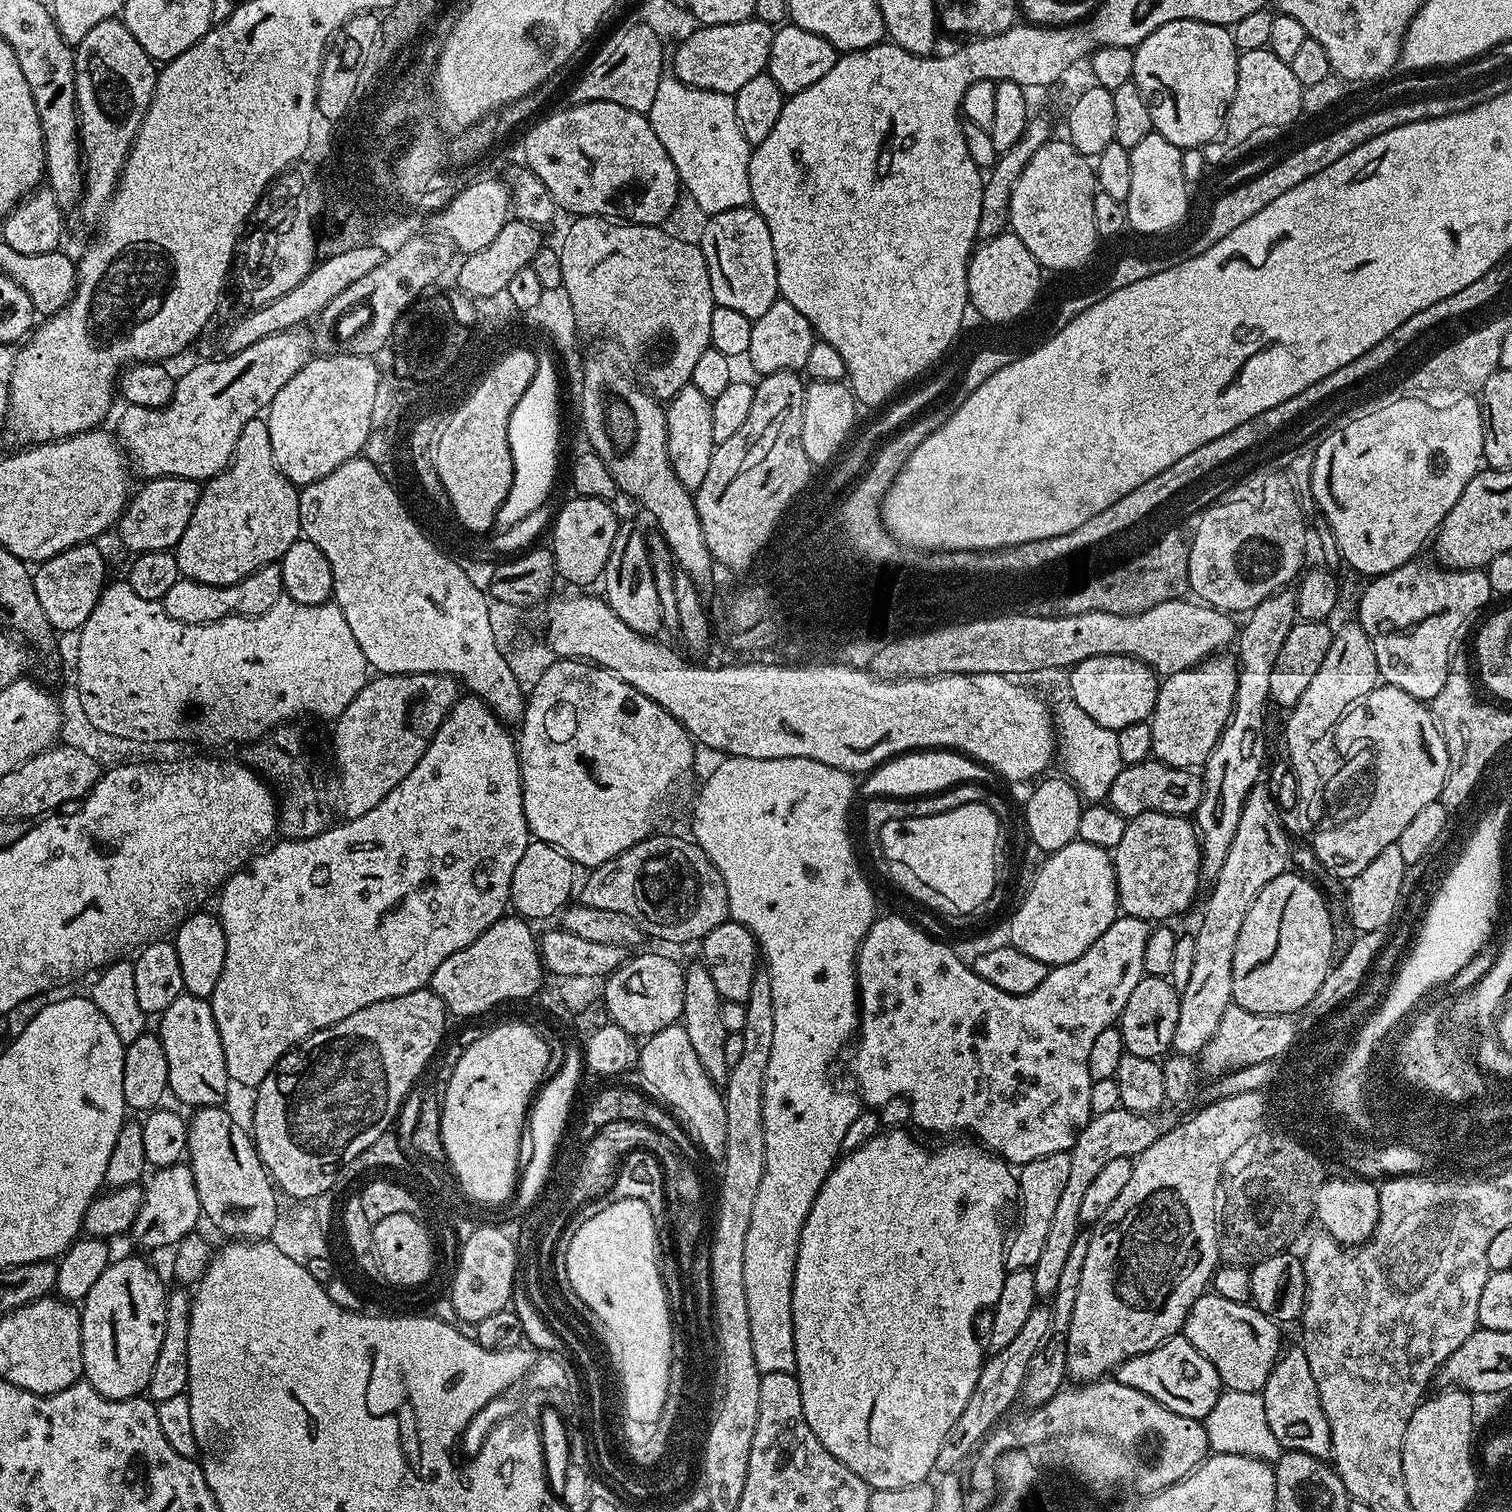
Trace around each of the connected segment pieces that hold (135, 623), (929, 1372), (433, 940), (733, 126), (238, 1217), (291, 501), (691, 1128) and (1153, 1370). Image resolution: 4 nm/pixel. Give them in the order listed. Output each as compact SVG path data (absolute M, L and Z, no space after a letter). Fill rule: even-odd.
M120 578L107 585L98 598L90 618L80 628L75 648L78 652L77 688L81 694L82 707L94 726L108 735L133 739L141 746L148 746L151 740L197 740L200 744L228 744L231 740L239 742L259 741L277 726L295 721L295 716L321 716L328 722L335 721L346 706L354 701L355 695L362 690L370 679L368 659L362 654L362 646L354 639L350 625L346 623L346 614L334 602L327 604L303 604L287 598L281 598L261 616L227 616L209 624L187 624L178 622L166 614L159 600L146 601L131 589L127 579Z
M881 1130L868 1139L861 1148L855 1148L854 1151L841 1155L835 1166L830 1170L826 1182L822 1182L822 1190L818 1190L818 1198L814 1198L814 1202L810 1206L810 1214L806 1214L806 1222L802 1226L802 1234L798 1242L798 1258L794 1262L794 1286L792 1287L794 1354L796 1355L796 1371L794 1375L798 1386L802 1390L802 1414L806 1414L806 1422L810 1422L810 1430L814 1430L818 1442L822 1442L822 1446L826 1446L826 1450L830 1450L830 1454L834 1454L834 1458L838 1458L838 1462L850 1466L850 1470L854 1470L854 1474L858 1474L858 1478L862 1478L862 1482L866 1482L869 1489L898 1490L898 1486L914 1486L927 1481L928 1476L936 1468L938 1450L942 1450L942 1442L946 1438L946 1434L950 1434L950 1426L954 1426L954 1422L958 1422L958 1414L962 1414L962 1410L966 1410L966 1402L970 1402L970 1394L974 1394L974 1386L978 1383L980 1365L986 1359L986 1352L982 1347L981 1337L980 1340L976 1337L976 1328L972 1323L975 1322L976 1315L983 1308L984 1311L991 1309L992 1305L998 1302L998 1294L1002 1294L1002 1282L1006 1275L1004 1266L1006 1232L1004 1236L1003 1216L1004 1211L1011 1204L1013 1207L1017 1203L1020 1195L1020 1185L1017 1173L1013 1171L1008 1161L1001 1160L999 1156L985 1150L979 1143L971 1143L948 1144L945 1148L938 1149L937 1152L931 1152L930 1149L923 1148L908 1132L887 1132L887 1130Z
M461 695L433 734L418 764L410 770L410 774L406 774L406 778L402 778L402 782L398 782L398 786L394 786L394 790L390 790L390 794L386 794L386 798L382 798L382 802L378 802L378 806L374 806L374 810L353 820L345 819L344 824L337 828L328 826L324 832L309 840L281 839L273 848L265 847L257 851L243 868L239 868L222 885L218 892L218 919L226 934L226 962L218 978L218 986L214 986L212 991L210 1003L218 1034L222 1038L222 1054L226 1054L228 1078L233 1085L245 1084L248 1090L255 1089L291 1048L315 1032L342 1022L342 1018L350 1018L350 1014L362 1010L362 1006L429 987L434 970L442 966L450 954L458 954L458 950L470 946L470 942L477 940L488 927L505 915L512 899L510 882L514 878L514 866L518 866L522 854L526 854L530 839L522 806L518 744L513 733L511 736L507 731L511 732L479 696Z
M665 74L658 82L658 91L654 93L654 102L646 115L680 176L683 191L691 196L694 202L698 202L707 217L722 210L745 207L751 201L748 163L752 154L736 117L735 95L727 96L721 92L686 86L678 77Z
M227 1107L198 1108L191 1113L186 1124L186 1163L194 1174L194 1186L198 1190L198 1202L205 1221L209 1220L228 1238L268 1238L275 1228L278 1192L272 1183L264 1163L256 1149L249 1129L244 1128L227 1112Z
M257 418L246 422L242 434L238 434L238 446L227 468L221 468L218 475L201 487L198 506L194 506L194 514L190 514L190 526L186 526L186 534L182 534L174 549L177 570L185 580L206 582L210 586L230 586L262 566L277 563L301 536L297 485L291 484L278 470L270 446L268 421Z
M677 1022L666 1026L666 1030L658 1030L654 1035L647 1037L638 1048L638 1069L640 1076L644 1079L643 1087L657 1101L663 1102L679 1119L689 1136L692 1137L697 1149L705 1152L710 1159L716 1162L723 1161L726 1150L726 1106L724 1105L724 1093L702 1070L702 1062L698 1062L698 1054L694 1054L694 1045L686 1035L683 1023Z
M1183 1334L1164 1340L1154 1350L1130 1357L1120 1364L1114 1376L1126 1386L1142 1390L1142 1394L1174 1410L1174 1414L1199 1421L1203 1421L1210 1410L1214 1410L1214 1402L1218 1402L1222 1391L1218 1370L1214 1370L1214 1366L1201 1352L1194 1350Z

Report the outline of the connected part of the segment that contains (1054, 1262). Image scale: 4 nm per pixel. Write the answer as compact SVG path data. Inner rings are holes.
M1126 1107L1115 1108L1109 1113L1093 1116L1086 1127L1080 1132L1075 1144L1069 1152L1070 1169L1066 1178L1065 1189L1062 1190L1061 1200L1057 1203L1053 1220L1050 1222L1049 1233L1046 1234L1045 1245L1041 1251L1041 1257L1033 1268L1034 1288L1037 1299L1049 1299L1056 1292L1059 1276L1063 1271L1063 1264L1067 1261L1067 1255L1074 1246L1074 1239L1080 1231L1080 1214L1083 1195L1087 1187L1094 1182L1099 1171L1117 1158L1126 1157L1133 1159L1144 1153L1154 1144L1162 1133L1168 1133L1180 1123L1181 1113L1174 1108L1161 1109L1155 1116L1147 1113L1130 1111Z

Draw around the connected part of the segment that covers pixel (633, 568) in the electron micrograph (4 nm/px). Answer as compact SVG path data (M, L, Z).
M623 523L617 529L610 558L607 559L607 565L604 567L603 584L606 592L604 599L626 626L630 626L636 633L651 636L657 635L663 629L648 540L636 527Z

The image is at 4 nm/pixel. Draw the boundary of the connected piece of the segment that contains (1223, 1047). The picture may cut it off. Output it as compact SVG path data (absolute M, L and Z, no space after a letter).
M1229 1006L1218 1030L1206 1042L1202 1053L1202 1068L1209 1072L1212 1078L1231 1069L1250 1066L1252 1063L1266 1062L1267 1060L1279 1061L1292 1048L1296 1035L1300 1032L1300 1024L1295 1015L1283 1016L1282 1014L1254 1014L1250 1010L1242 1010Z

